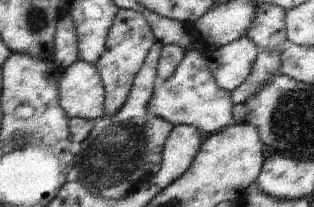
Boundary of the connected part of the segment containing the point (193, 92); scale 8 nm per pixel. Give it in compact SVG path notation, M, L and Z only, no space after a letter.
M196 48L185 51L184 59L174 71L174 75L166 78L162 87L156 89L149 101L148 113L154 113L154 115L169 121L173 126L191 125L205 136L234 124L231 93L222 89L214 81L212 72L206 67L204 54Z

